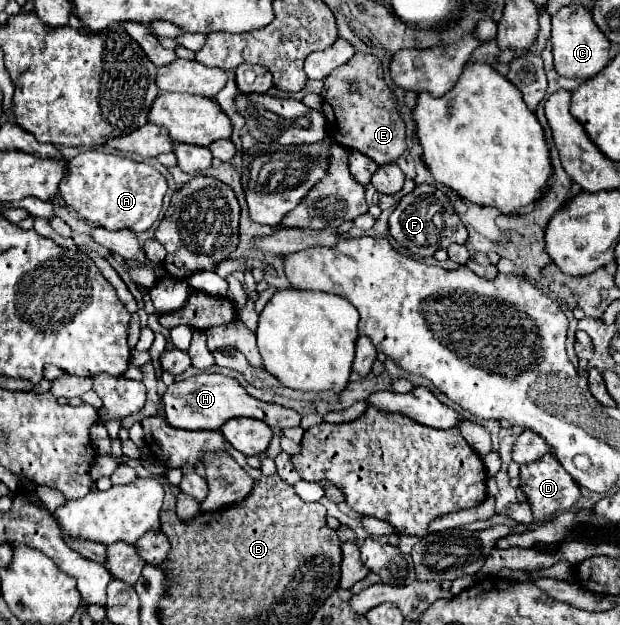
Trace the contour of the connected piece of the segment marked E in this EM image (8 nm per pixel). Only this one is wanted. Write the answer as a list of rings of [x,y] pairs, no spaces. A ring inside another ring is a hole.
[[[356,52],[352,60],[324,78],[324,90],[320,92],[322,114],[328,124],[328,136],[348,148],[370,156],[380,166],[396,162],[406,150],[406,122],[402,120],[394,92],[386,86],[382,76],[382,62],[372,54]],[[356,84],[354,90],[350,86]]]

